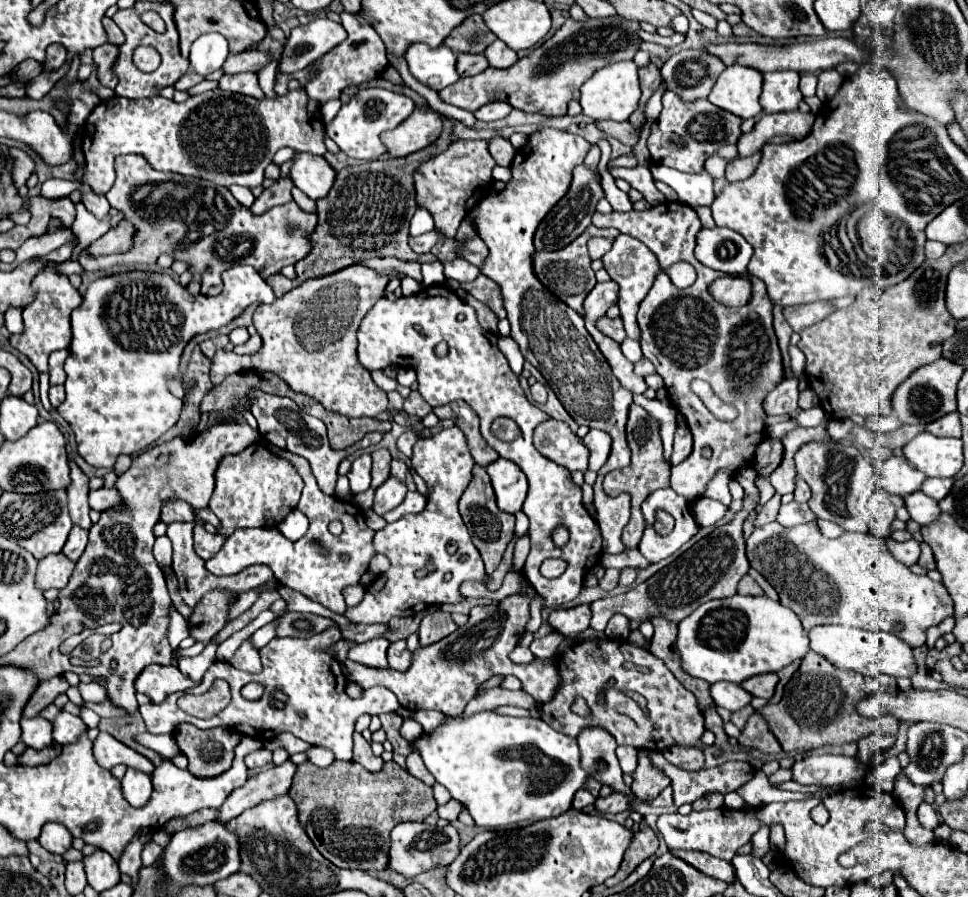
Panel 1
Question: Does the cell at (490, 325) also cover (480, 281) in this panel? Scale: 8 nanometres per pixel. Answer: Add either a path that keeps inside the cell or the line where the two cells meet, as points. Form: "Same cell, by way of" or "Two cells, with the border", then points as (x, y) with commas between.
Two cells, with the border (468, 295), (475, 297), (484, 305), (488, 305), (500, 320)

